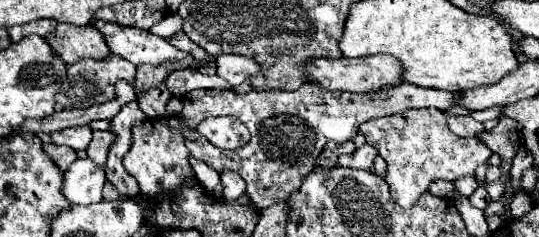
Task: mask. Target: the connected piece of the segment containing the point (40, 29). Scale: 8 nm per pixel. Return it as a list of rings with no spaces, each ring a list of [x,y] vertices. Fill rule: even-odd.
[[[40,19],[40,21],[32,21],[32,23],[22,25],[22,35],[36,33],[36,35],[40,35],[40,37],[46,37],[46,35],[52,33],[54,29],[56,29],[56,21],[52,21],[52,19]]]

